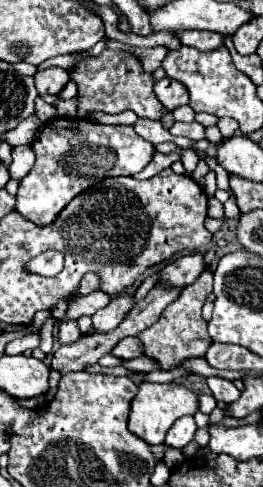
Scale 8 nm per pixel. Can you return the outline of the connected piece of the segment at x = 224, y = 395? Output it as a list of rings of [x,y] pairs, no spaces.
[[[208,377],[206,383],[208,383],[208,387],[210,387],[216,401],[222,401],[222,403],[230,405],[230,403],[240,399],[240,391],[234,387],[232,381],[226,381],[222,377]]]

